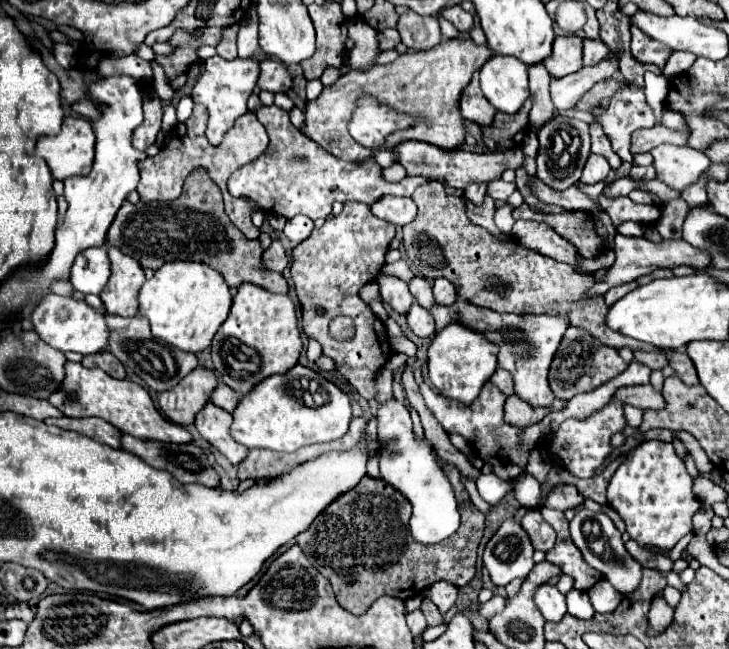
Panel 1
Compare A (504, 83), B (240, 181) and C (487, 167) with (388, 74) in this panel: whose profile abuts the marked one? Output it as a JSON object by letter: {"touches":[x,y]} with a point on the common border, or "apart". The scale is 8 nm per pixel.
{"A":{"touches":[486,61]},"B":{"touches":[329,152]},"C":{"touches":[429,143]}}

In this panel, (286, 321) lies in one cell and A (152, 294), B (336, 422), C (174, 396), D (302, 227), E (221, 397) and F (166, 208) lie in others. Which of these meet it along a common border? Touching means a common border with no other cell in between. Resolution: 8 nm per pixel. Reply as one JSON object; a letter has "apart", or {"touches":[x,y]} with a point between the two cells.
{"A":{"touches":[222,323]},"B":{"touches":[268,377]},"C":{"touches":[215,373]},"D":"apart","E":{"touches":[231,388]},"F":{"touches":[263,287]}}

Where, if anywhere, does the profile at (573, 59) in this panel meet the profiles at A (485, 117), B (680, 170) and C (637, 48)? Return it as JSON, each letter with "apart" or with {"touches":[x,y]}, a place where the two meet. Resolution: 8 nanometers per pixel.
{"A":"apart","B":"apart","C":"apart"}

